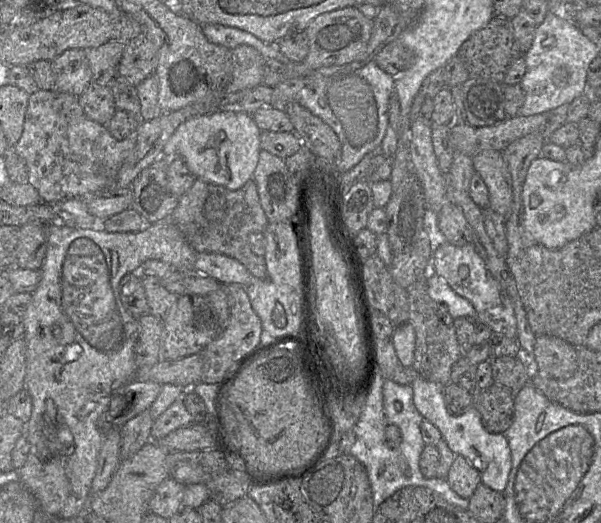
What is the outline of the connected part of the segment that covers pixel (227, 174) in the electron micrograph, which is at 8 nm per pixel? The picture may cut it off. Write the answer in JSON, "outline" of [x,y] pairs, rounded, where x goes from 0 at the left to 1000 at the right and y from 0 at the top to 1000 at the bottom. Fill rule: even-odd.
{"outline":[[[358,210],[300,237],[275,277],[271,298],[301,300],[326,342],[388,365],[419,342],[434,289],[433,254],[419,220],[399,212]]]}

